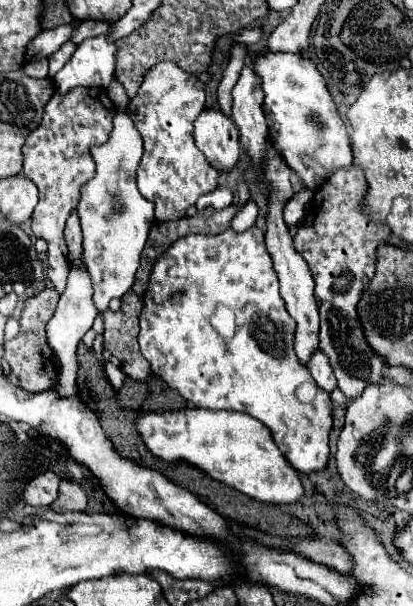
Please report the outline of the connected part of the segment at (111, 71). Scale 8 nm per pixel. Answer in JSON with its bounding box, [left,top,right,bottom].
[53,34,117,92]

